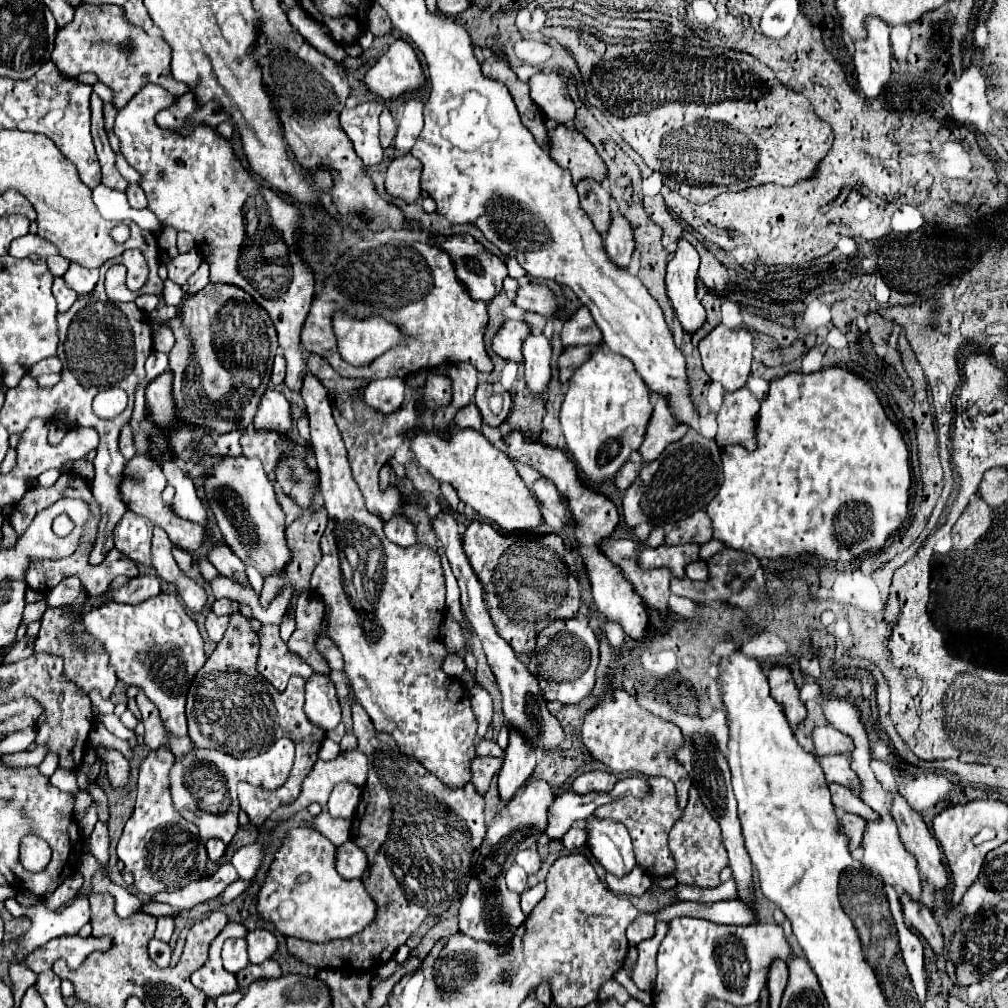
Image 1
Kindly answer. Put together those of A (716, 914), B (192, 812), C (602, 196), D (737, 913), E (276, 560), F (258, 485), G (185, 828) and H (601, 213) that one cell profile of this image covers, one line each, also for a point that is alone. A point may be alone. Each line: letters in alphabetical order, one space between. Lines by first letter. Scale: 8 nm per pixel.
A D
B
C H
E F
G

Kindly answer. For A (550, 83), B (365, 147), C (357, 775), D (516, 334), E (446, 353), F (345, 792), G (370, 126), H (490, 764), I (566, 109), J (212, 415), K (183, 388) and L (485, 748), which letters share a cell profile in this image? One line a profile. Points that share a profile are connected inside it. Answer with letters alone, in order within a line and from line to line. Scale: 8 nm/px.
A I
B G
C
D
E
F
H
J K
L

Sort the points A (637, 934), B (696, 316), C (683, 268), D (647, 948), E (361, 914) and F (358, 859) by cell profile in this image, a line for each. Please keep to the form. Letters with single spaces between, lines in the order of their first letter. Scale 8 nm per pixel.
A
B C
D
E
F

